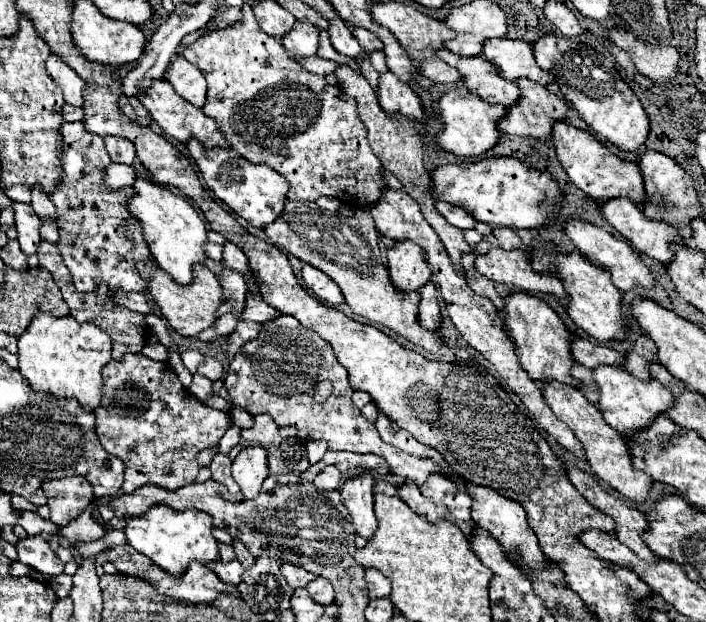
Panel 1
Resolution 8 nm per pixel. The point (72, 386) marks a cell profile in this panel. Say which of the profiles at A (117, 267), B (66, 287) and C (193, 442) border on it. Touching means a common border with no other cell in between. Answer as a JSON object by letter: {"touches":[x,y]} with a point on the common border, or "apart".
{"A":"apart","B":{"touches":[96,326]},"C":{"touches":[102,384]}}

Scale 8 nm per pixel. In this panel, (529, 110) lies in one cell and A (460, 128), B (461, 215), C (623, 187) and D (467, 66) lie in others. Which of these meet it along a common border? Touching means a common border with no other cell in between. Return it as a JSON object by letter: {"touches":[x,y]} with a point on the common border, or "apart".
{"A":{"touches":[499,120]},"B":"apart","C":{"touches":[553,126]},"D":{"touches":[519,96]}}

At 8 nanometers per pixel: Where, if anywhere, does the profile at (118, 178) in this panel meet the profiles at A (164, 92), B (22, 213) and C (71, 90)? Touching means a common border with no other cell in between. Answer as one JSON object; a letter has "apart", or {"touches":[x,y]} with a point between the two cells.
{"A":"apart","B":"apart","C":"apart"}

